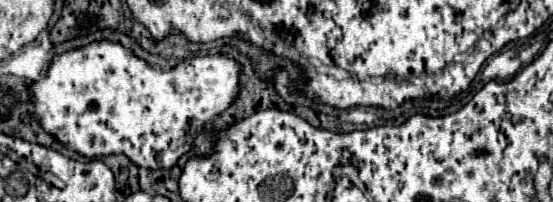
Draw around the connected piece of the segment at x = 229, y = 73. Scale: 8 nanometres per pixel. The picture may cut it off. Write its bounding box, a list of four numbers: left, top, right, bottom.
[29,41,239,169]

